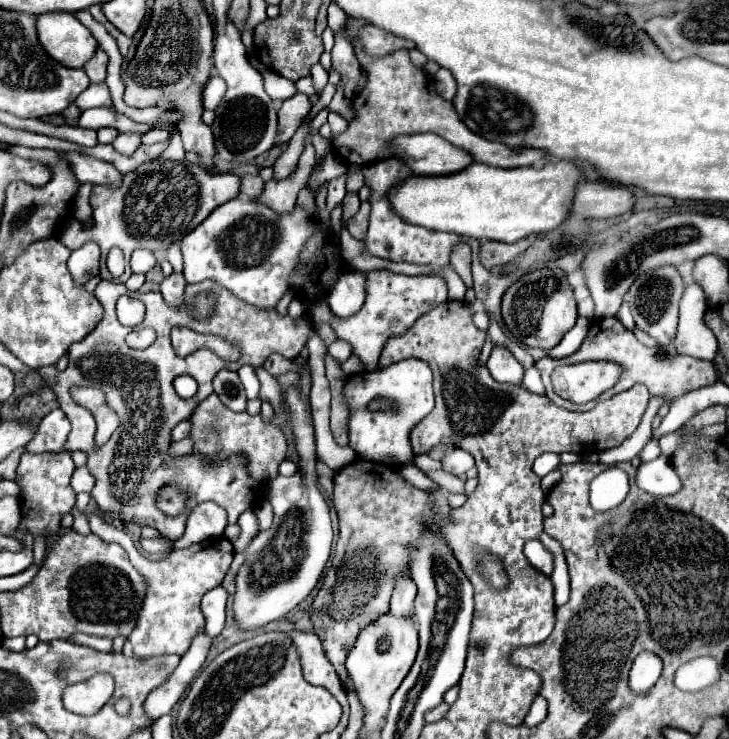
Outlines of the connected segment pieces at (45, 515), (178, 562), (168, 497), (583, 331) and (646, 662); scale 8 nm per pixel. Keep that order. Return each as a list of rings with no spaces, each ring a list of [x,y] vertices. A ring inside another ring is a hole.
[[[25,452],[23,454],[23,460],[17,466],[17,478],[15,478],[15,482],[21,488],[21,494],[19,494],[21,522],[13,534],[13,538],[17,542],[23,542],[25,532],[29,532],[33,538],[37,538],[37,536],[51,538],[61,530],[61,518],[65,514],[69,514],[71,508],[75,506],[75,492],[69,486],[73,470],[75,470],[75,464],[71,460],[69,452],[61,452],[61,454]]]
[[[89,516],[91,532],[105,542],[115,542],[125,548],[133,568],[145,578],[147,592],[137,616],[137,624],[127,640],[133,644],[133,654],[141,658],[161,656],[161,654],[179,654],[183,656],[193,640],[193,636],[205,626],[205,616],[201,612],[201,598],[205,592],[217,588],[225,578],[231,560],[233,546],[227,538],[211,538],[199,544],[193,544],[185,550],[171,550],[163,560],[151,562],[139,554],[131,536],[123,530],[109,526],[101,516]]]
[[[163,488],[159,492],[157,506],[161,506],[165,514],[179,514],[183,504],[185,504],[185,496],[181,496],[181,492],[177,492],[175,488]]]
[[[579,318],[577,324],[563,336],[563,340],[555,348],[549,350],[549,356],[551,358],[565,358],[569,354],[575,354],[579,350],[581,342],[585,340],[591,322],[593,322],[593,318]]]
[[[641,652],[631,668],[629,674],[629,688],[633,694],[647,692],[661,676],[661,660],[649,652]]]

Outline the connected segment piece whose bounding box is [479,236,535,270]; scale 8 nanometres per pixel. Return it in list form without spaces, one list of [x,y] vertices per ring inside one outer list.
[[[527,236],[525,240],[513,242],[513,244],[501,244],[501,242],[483,242],[481,250],[479,250],[479,258],[481,264],[491,270],[495,266],[503,266],[507,262],[511,262],[513,258],[517,258],[519,254],[523,254],[531,244],[535,242],[535,236]]]

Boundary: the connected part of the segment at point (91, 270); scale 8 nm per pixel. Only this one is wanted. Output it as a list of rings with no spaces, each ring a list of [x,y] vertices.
[[[89,242],[89,244],[73,250],[67,266],[69,266],[69,272],[71,272],[73,282],[77,286],[83,286],[89,278],[97,276],[99,274],[99,248],[97,248],[97,244]]]

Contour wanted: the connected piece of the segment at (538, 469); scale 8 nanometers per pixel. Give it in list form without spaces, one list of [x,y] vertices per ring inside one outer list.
[[[545,452],[545,454],[541,454],[541,456],[537,456],[537,460],[535,460],[535,464],[533,464],[533,472],[539,476],[539,478],[543,478],[543,476],[547,476],[553,468],[557,468],[559,466],[559,456],[557,454],[553,454],[553,452]]]

